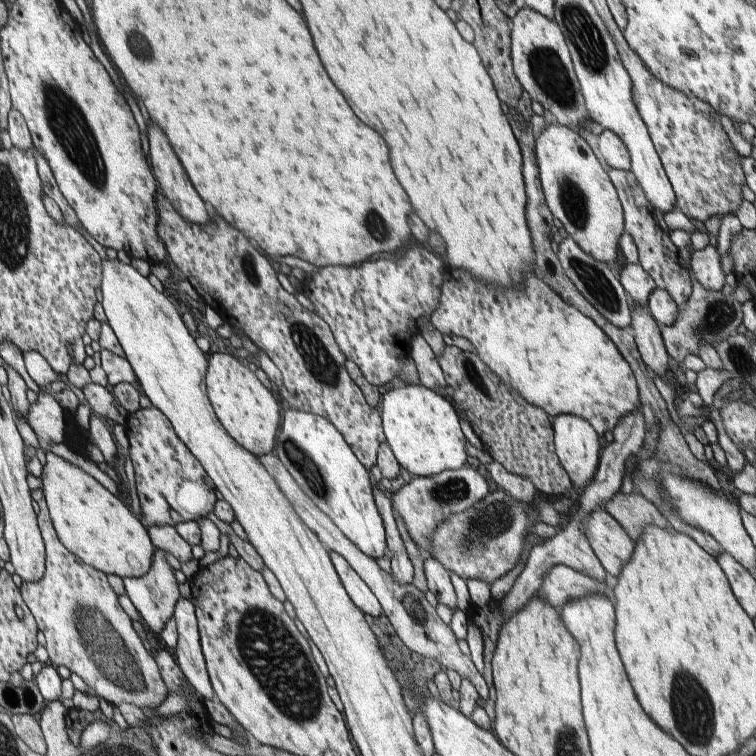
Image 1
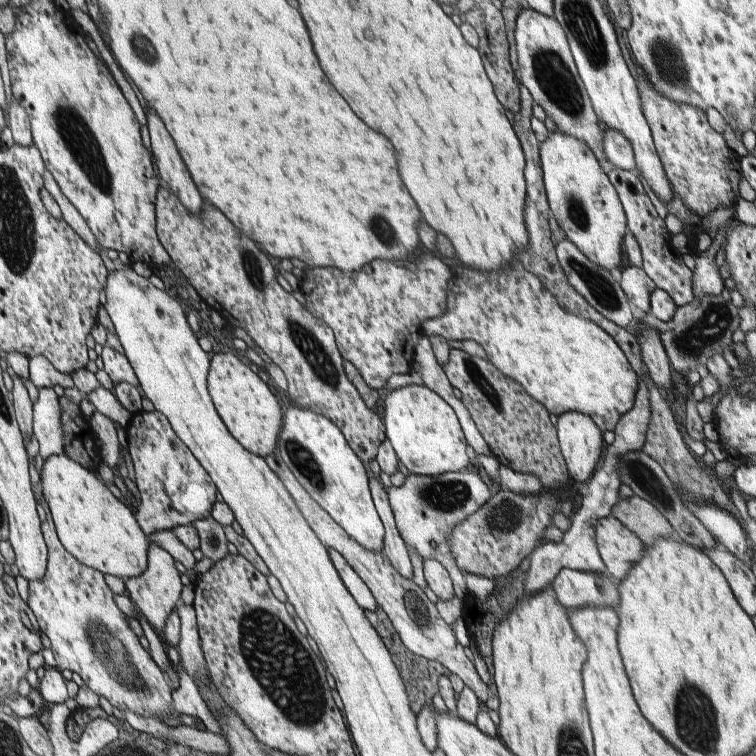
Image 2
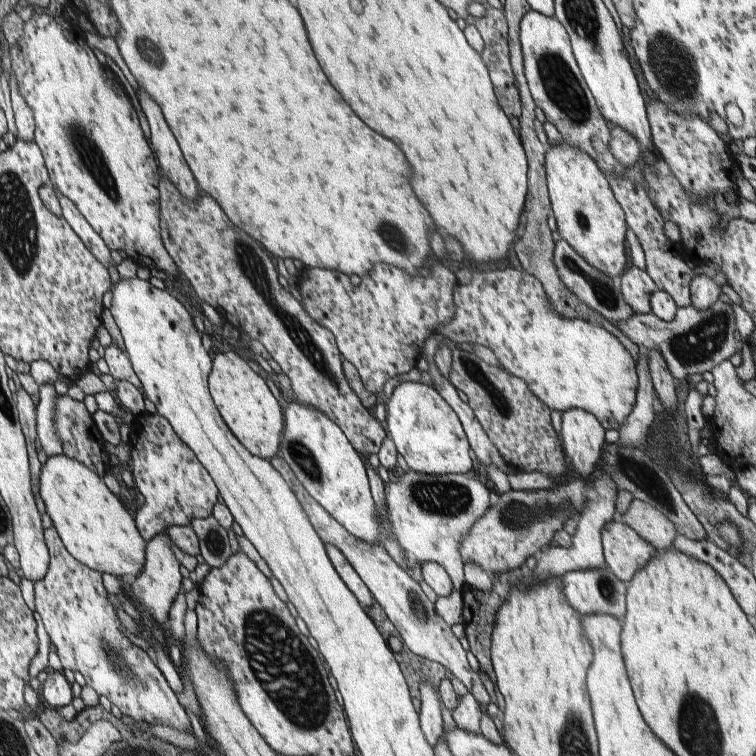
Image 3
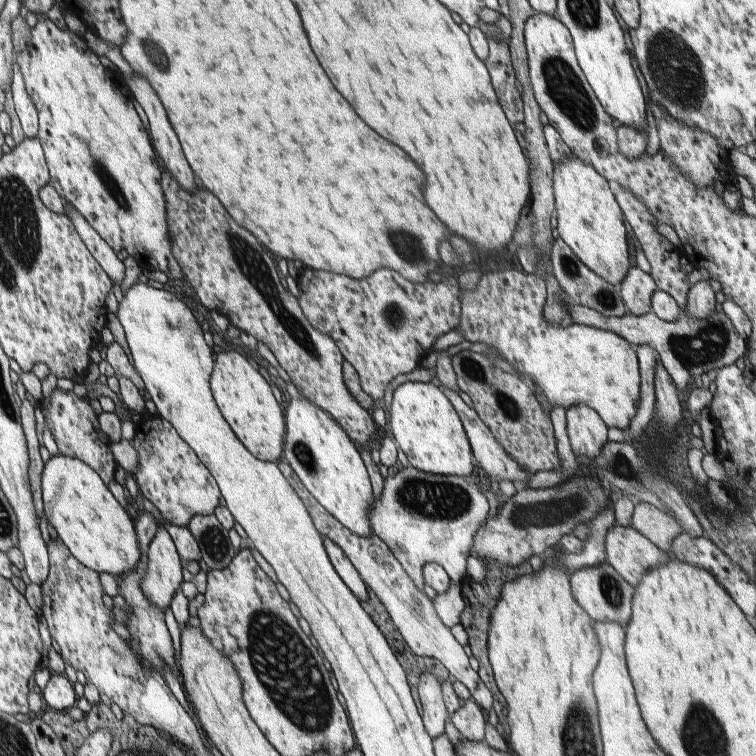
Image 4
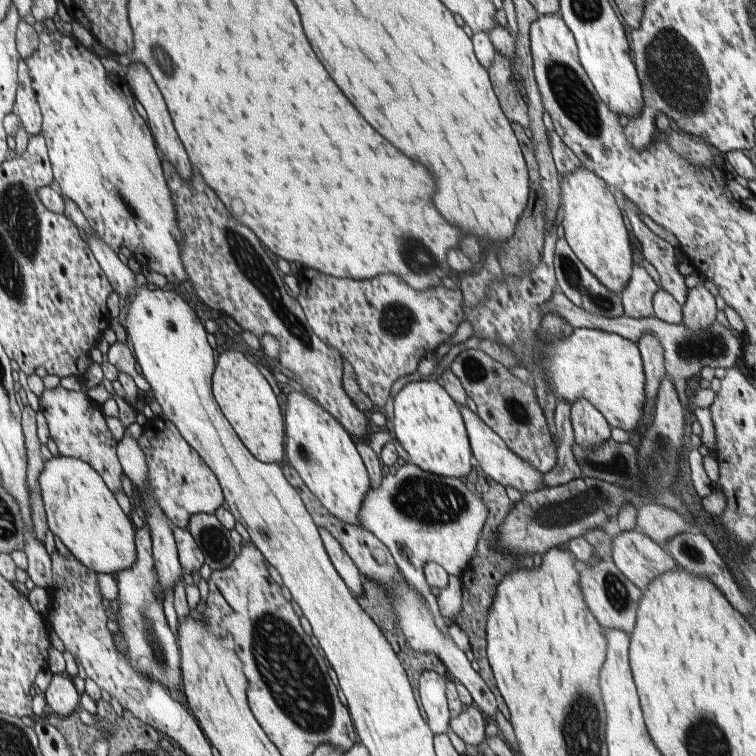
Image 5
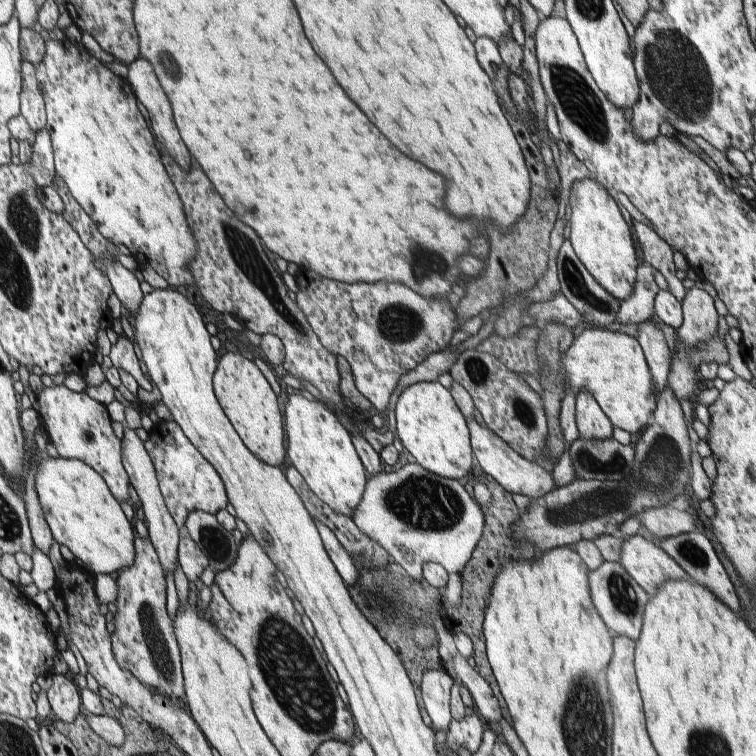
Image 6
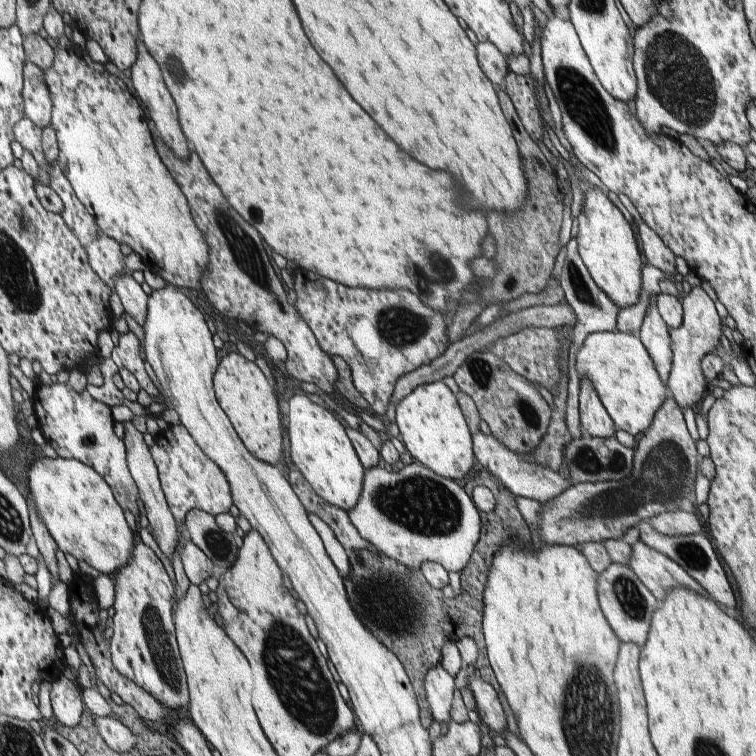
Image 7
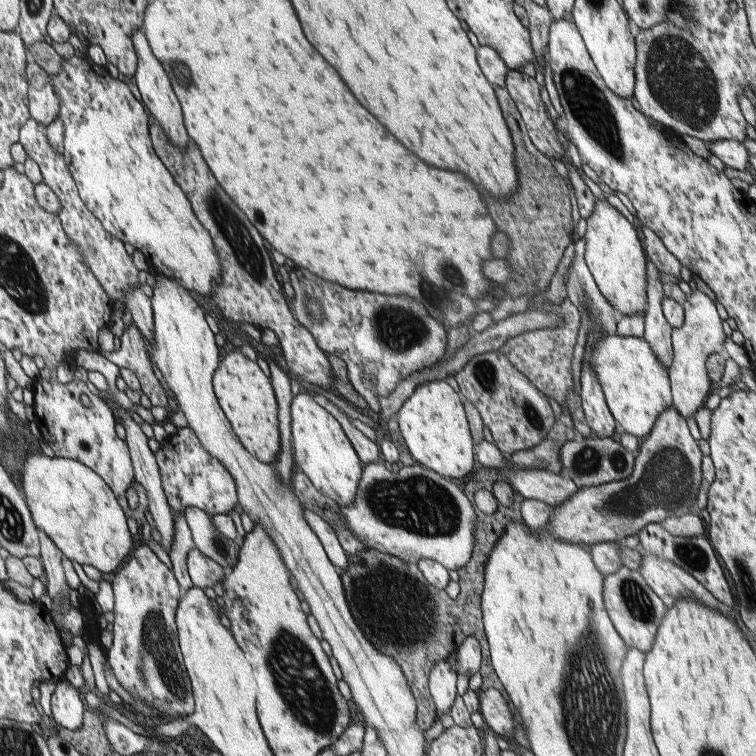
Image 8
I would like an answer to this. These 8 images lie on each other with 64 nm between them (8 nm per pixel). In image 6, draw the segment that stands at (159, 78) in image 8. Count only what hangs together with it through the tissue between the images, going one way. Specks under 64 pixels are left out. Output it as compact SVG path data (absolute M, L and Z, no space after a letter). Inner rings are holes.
M140 55L137 60L134 60L134 63L131 63L127 67L128 75L126 79L130 82L130 85L133 86L138 101L141 102L148 111L148 118L150 118L152 122L154 136L158 138L158 144L162 144L163 150L168 152L182 169L190 170L192 158L190 158L188 146L185 142L182 142L182 138L180 138L180 134L178 134L178 128L176 128L174 118L172 118L170 102L168 102L168 98L166 98L160 82L158 82L157 74L154 74L153 65Z

